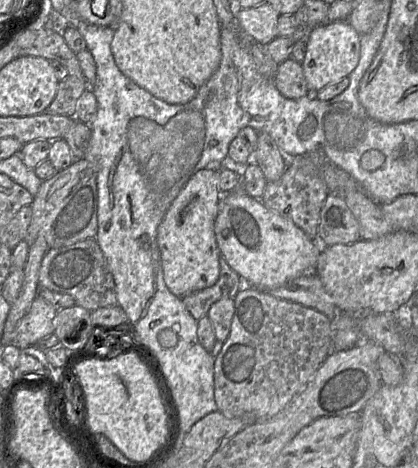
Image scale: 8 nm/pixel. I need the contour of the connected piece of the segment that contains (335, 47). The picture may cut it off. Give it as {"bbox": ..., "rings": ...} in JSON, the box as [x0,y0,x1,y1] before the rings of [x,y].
{"bbox":[301,21,360,93],"rings":[[[347,21],[325,22],[309,30],[306,53],[301,65],[310,93],[351,74],[360,59],[360,35]]]}

